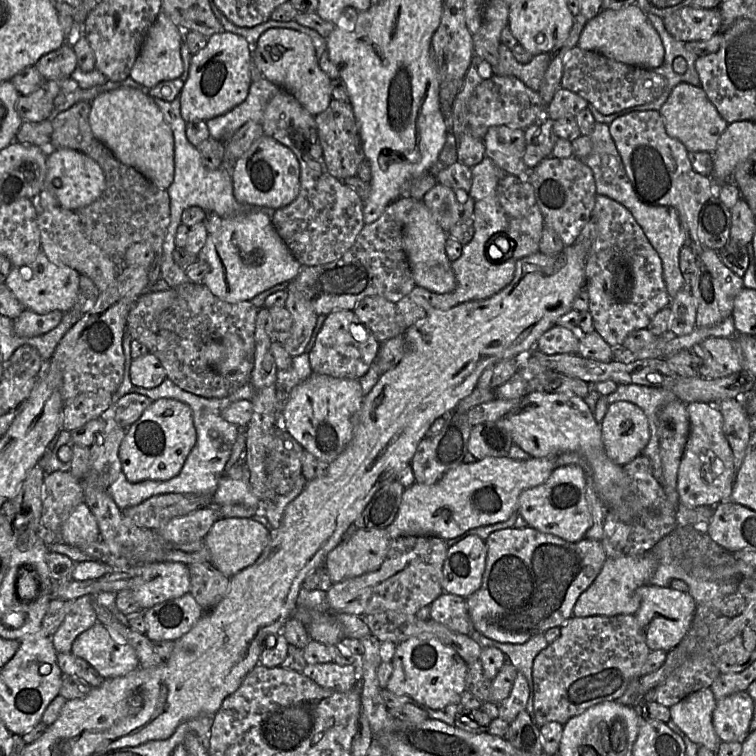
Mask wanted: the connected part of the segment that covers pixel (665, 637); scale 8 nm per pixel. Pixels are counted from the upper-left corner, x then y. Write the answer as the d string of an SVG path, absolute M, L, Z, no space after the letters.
M644 585L637 589L639 609L635 616L643 638L651 651L670 651L676 647L691 627L696 602L688 592L670 587Z

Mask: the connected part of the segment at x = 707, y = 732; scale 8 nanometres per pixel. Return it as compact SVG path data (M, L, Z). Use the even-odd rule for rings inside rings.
M710 688L691 693L669 707L671 719L691 741L716 752L721 739L713 726L712 714L717 700Z

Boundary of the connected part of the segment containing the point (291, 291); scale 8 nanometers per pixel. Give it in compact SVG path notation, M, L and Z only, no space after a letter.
M295 279L288 282L287 293L285 307L292 315L293 325L291 335L283 347L293 358L305 352L316 324L317 314L298 290Z

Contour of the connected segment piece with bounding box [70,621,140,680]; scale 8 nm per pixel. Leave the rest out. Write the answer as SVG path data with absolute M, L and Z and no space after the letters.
M99 621L75 639L70 653L87 661L105 680L128 675L140 665L134 648Z

